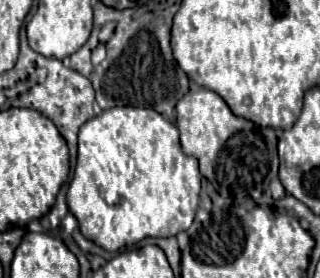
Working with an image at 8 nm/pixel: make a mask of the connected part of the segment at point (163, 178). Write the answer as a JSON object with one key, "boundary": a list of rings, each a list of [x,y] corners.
{"boundary":[[[135,106],[107,108],[103,114],[81,126],[79,154],[75,174],[67,190],[67,206],[77,218],[81,234],[103,250],[115,252],[149,236],[169,238],[187,230],[199,206],[199,188],[201,172],[197,160],[183,154],[177,126],[163,118],[159,112]]]}

